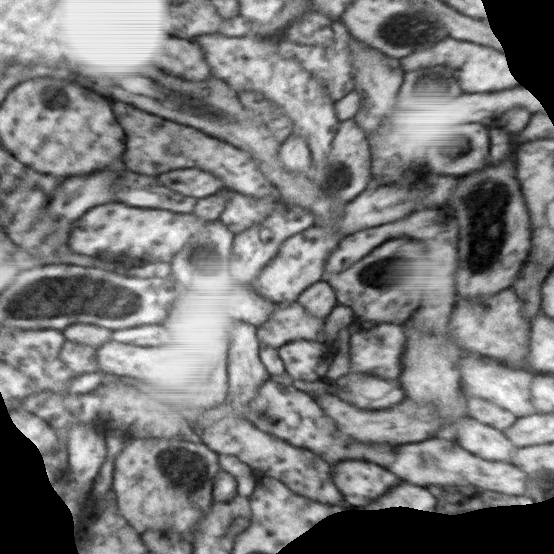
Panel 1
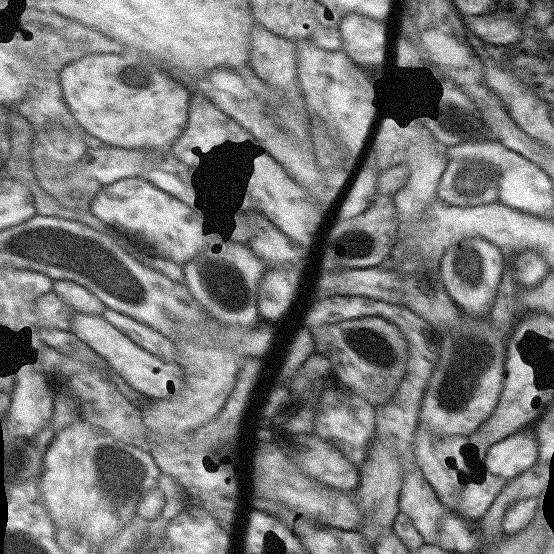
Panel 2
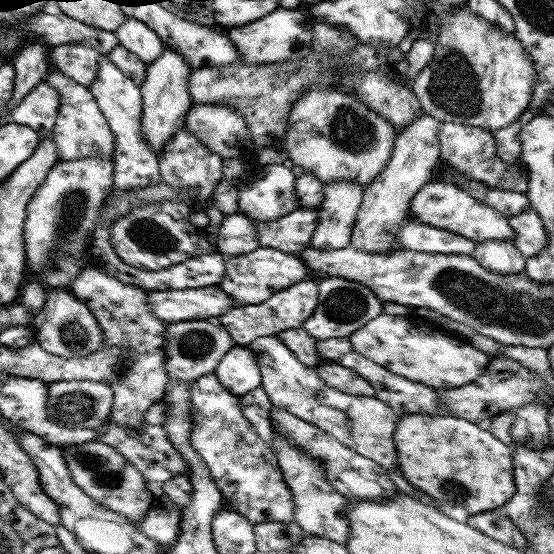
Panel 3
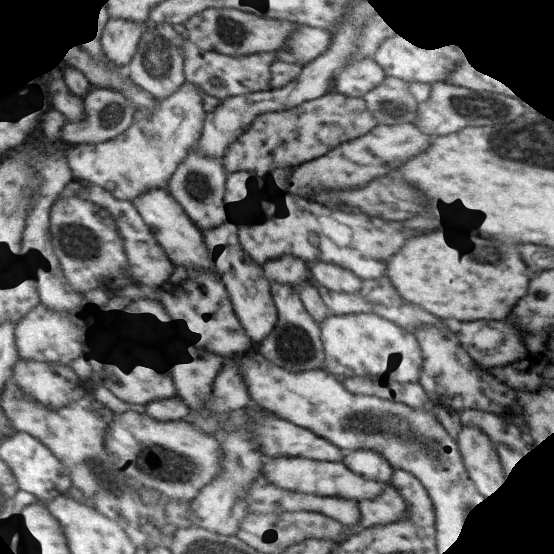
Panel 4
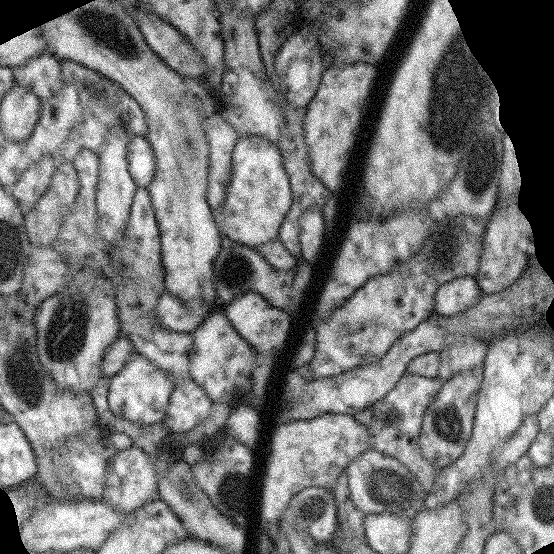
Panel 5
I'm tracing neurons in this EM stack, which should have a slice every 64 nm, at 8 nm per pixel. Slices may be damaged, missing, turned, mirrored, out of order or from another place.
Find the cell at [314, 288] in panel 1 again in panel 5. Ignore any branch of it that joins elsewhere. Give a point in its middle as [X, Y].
[189, 407]

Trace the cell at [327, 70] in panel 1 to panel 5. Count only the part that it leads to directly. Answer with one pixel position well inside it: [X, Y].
[394, 429]

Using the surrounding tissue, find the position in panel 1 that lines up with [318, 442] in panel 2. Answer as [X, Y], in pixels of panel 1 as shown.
[356, 380]

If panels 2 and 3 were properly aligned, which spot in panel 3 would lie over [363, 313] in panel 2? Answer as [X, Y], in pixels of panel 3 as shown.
[168, 271]

